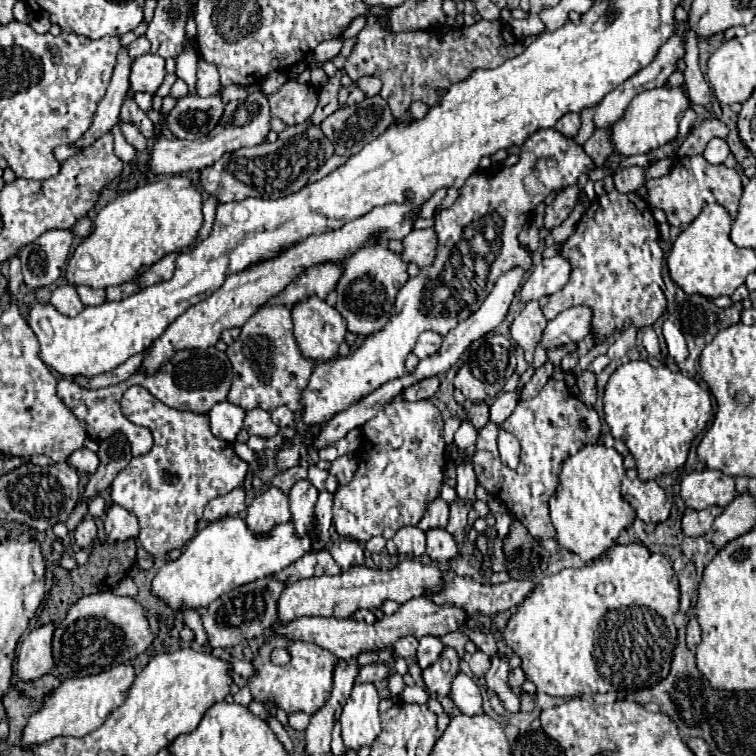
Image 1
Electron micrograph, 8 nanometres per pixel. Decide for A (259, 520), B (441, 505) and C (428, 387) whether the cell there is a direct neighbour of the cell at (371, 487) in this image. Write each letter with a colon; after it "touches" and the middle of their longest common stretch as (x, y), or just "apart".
A: apart
B: touches (426, 509)
C: touches (412, 401)

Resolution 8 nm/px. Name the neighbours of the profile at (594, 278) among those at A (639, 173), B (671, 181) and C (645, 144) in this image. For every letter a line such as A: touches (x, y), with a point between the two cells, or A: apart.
A: touches (624, 192)
B: touches (648, 203)
C: apart

